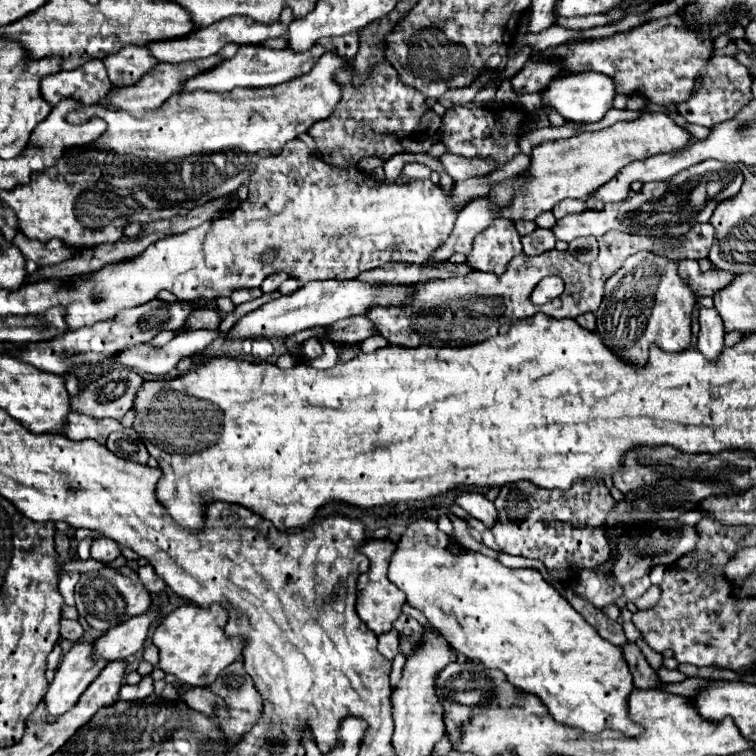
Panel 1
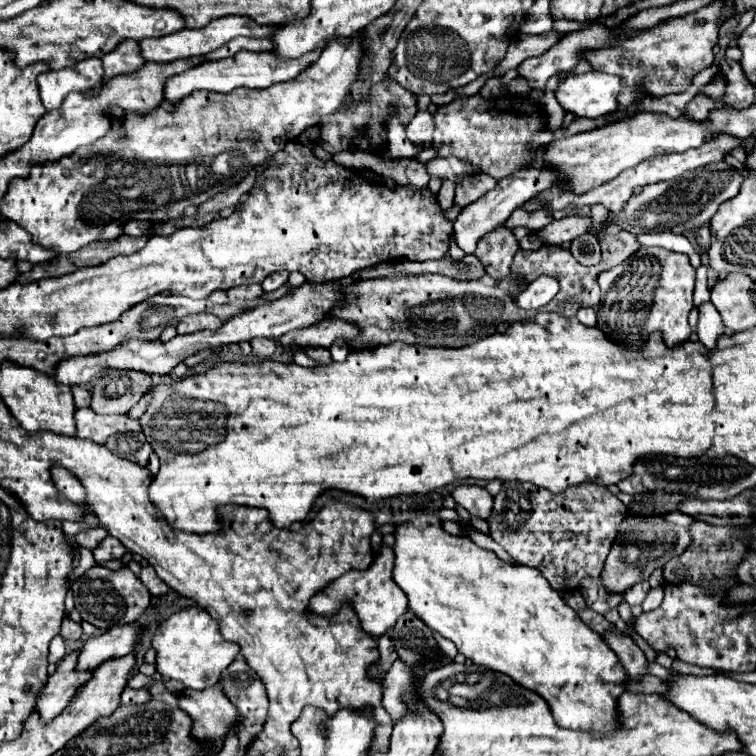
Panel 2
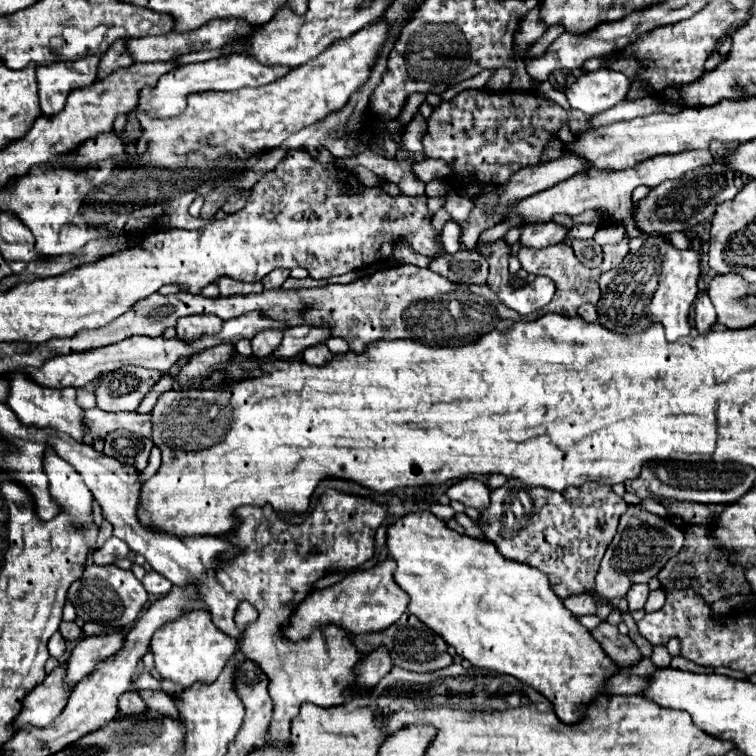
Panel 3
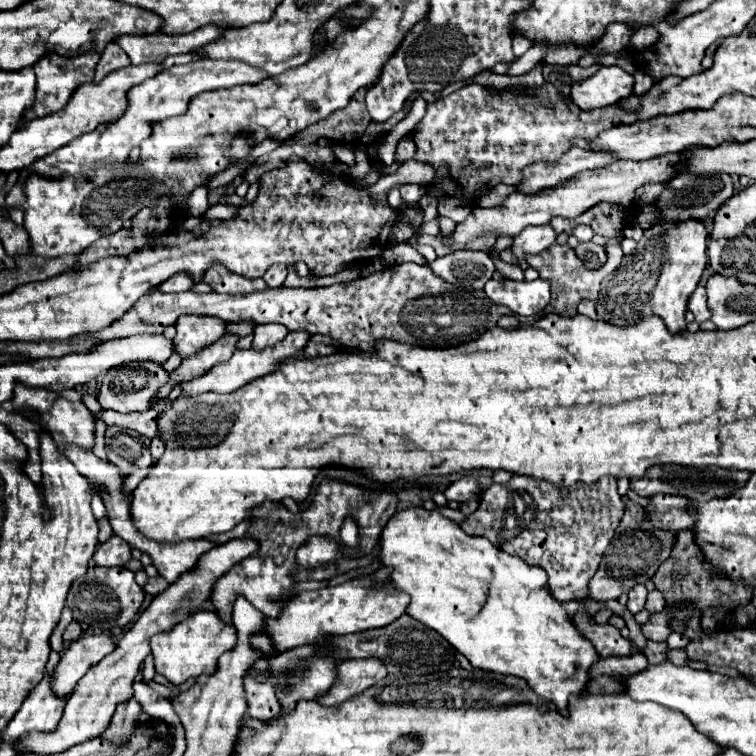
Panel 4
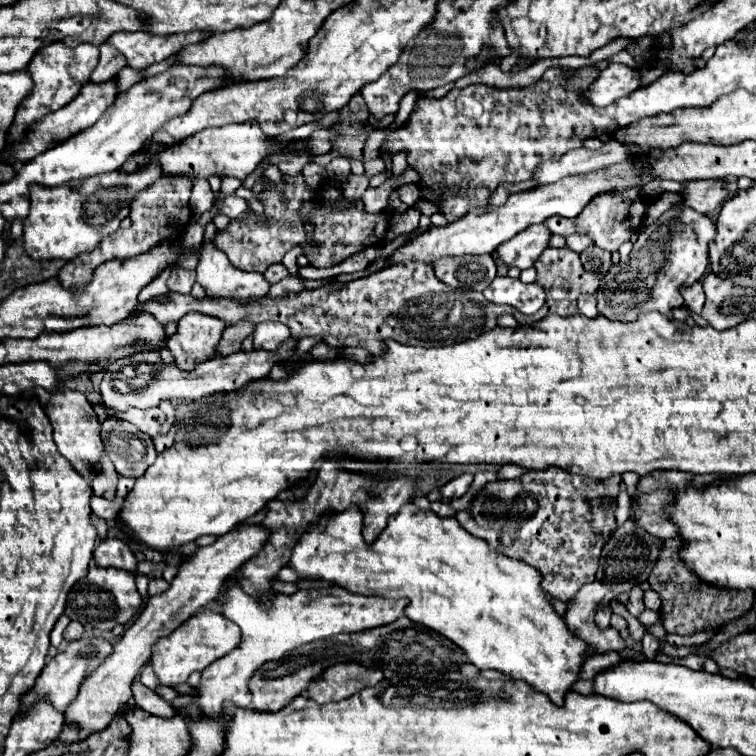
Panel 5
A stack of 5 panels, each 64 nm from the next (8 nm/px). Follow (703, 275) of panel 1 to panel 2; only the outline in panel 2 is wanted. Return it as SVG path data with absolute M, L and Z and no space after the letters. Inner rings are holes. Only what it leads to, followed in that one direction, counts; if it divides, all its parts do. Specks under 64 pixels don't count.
M656 232L653 234L639 234L637 240L641 247L659 246L669 251L685 253L689 256L690 264L694 268L701 265L701 255L683 235L672 232Z

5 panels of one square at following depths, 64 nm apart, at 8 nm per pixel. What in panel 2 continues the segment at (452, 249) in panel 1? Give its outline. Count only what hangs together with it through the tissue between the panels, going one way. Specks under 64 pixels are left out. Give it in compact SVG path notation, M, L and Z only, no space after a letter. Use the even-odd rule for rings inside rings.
M524 168L524 170L516 170L512 176L500 180L496 184L496 188L492 188L490 192L486 192L484 196L480 196L476 202L468 204L456 218L454 222L454 242L466 252L472 254L476 250L476 242L490 230L494 230L498 224L502 224L504 220L508 220L508 216L522 206L526 200L532 200L532 196L544 192L546 188L552 186L552 180L556 180L556 176L550 170L540 170L540 168Z

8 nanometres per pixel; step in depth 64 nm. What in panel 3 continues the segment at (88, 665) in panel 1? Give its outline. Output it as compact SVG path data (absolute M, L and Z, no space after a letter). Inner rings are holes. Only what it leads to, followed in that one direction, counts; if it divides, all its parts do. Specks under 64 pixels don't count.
M66 662L56 666L46 680L36 686L24 700L24 708L16 720L16 728L24 724L34 726L48 726L66 706L68 696L74 688L74 684L68 684L66 678Z

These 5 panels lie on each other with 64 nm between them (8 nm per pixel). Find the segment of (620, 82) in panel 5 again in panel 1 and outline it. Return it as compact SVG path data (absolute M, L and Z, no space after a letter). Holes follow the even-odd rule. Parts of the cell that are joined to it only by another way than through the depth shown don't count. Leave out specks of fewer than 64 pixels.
M580 72L580 74L568 74L564 78L554 78L540 92L542 106L556 110L566 122L574 122L574 124L594 124L602 120L604 114L612 108L614 96L616 96L614 82L600 72Z

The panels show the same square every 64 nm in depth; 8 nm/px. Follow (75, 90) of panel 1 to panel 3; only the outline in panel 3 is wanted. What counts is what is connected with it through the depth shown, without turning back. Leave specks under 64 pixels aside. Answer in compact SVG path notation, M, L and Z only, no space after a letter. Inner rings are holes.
M86 56L76 62L56 62L50 66L38 66L38 96L44 116L60 112L72 90L84 88L96 80L98 56Z

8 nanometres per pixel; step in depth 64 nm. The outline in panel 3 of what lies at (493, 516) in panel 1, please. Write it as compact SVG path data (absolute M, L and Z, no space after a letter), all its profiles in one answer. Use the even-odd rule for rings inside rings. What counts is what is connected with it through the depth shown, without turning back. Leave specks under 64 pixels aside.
M460 480L454 486L448 488L446 492L452 500L462 502L464 506L472 506L478 512L484 512L484 508L488 508L488 500L490 500L490 490L486 484L482 484L480 480Z

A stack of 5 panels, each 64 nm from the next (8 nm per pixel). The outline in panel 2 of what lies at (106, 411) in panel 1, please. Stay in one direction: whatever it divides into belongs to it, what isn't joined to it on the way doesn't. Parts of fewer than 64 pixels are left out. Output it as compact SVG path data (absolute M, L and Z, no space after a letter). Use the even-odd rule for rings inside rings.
M116 370L92 386L90 408L96 414L126 414L150 388L152 378L136 370Z

